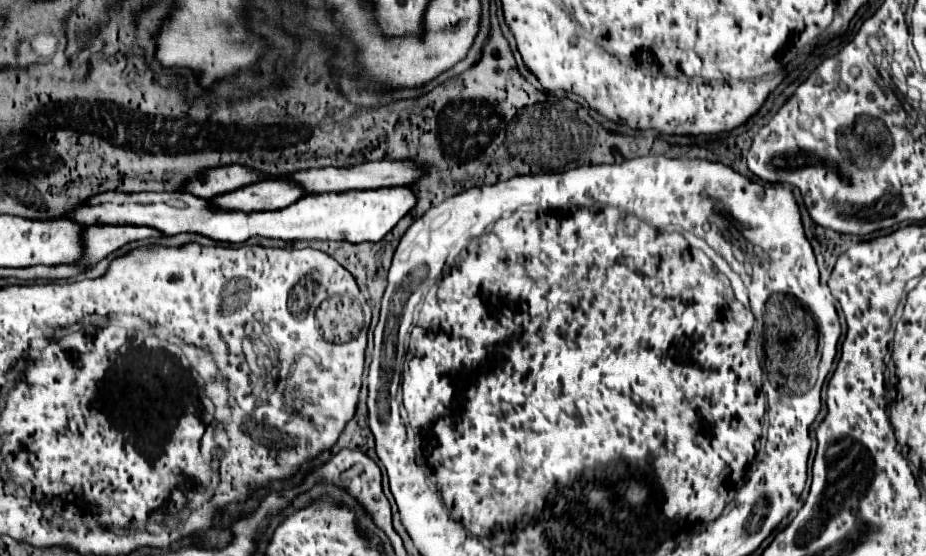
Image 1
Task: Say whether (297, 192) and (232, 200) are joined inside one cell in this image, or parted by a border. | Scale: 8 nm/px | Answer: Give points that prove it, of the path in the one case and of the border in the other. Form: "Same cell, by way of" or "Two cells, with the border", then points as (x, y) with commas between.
Same cell, by way of (282, 196)

